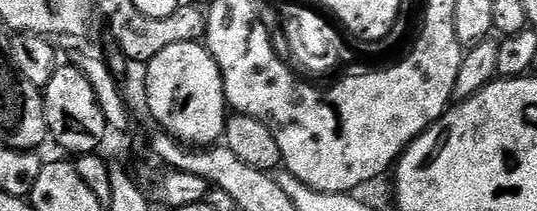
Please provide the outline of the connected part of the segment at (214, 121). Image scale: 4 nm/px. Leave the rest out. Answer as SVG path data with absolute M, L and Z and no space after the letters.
M192 40L167 46L144 65L143 72L145 104L162 133L186 146L213 146L224 137L227 105L223 78L204 43Z

